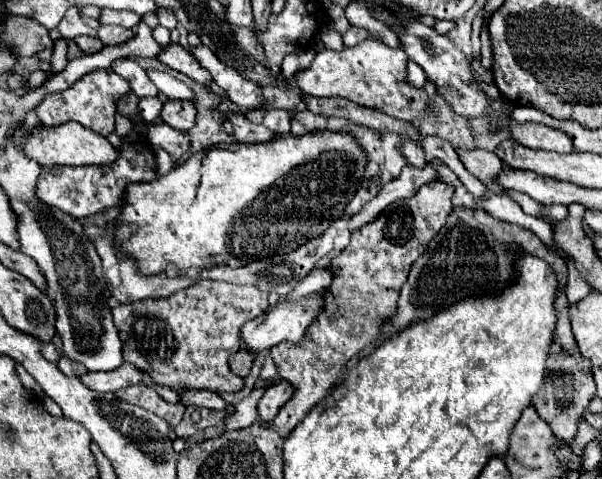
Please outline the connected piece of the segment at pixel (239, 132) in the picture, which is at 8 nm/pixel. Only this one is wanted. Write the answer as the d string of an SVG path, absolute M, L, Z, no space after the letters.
M233 113L229 117L229 121L235 127L235 139L241 143L265 143L277 137L275 131L269 131L263 125L253 125L251 121L247 121L247 117L243 113Z

